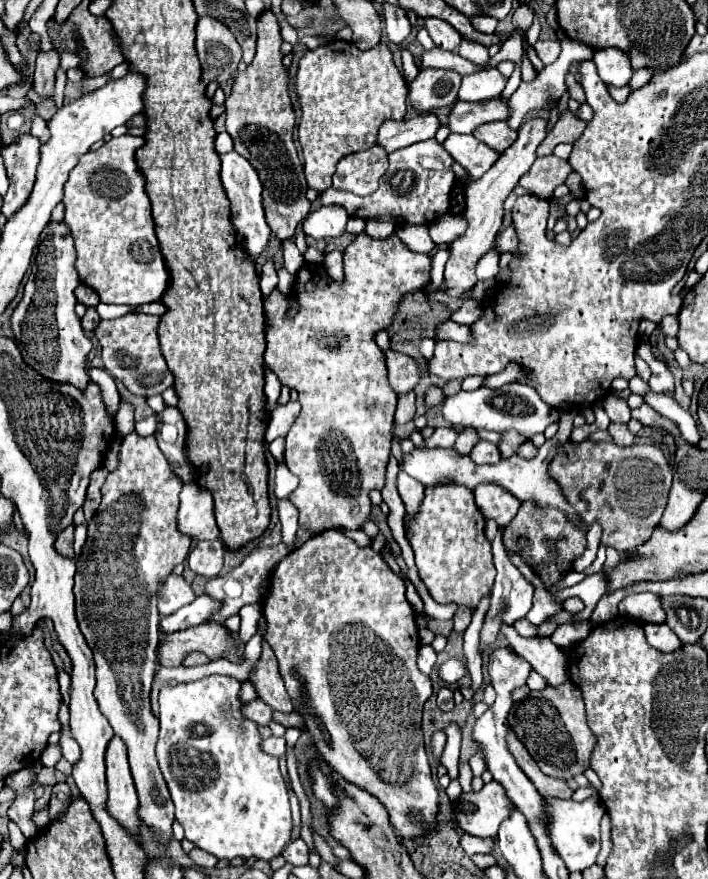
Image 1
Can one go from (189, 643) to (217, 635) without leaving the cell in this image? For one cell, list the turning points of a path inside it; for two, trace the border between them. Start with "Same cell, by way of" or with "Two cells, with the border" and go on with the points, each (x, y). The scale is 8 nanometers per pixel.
Same cell, by way of (213, 642)

